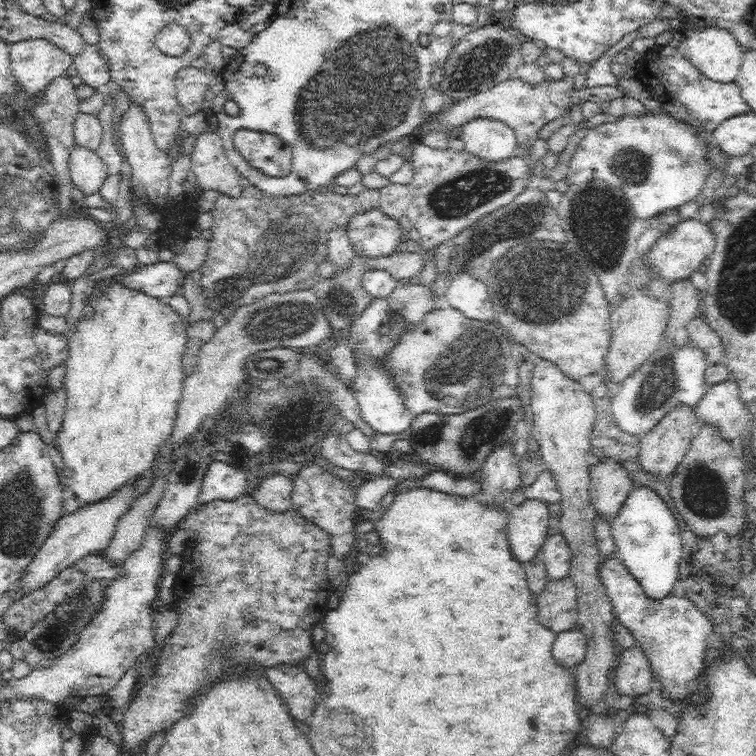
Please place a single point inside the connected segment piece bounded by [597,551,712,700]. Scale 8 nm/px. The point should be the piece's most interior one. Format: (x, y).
(672, 629)

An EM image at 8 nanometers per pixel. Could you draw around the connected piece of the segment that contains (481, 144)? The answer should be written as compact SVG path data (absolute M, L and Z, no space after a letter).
M474 116L459 127L459 138L468 150L486 159L501 159L516 154L515 133L504 123L490 116Z

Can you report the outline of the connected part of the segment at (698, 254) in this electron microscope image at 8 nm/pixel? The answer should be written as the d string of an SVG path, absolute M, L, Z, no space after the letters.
M697 215L686 218L686 220L681 219L667 233L661 234L648 254L648 264L656 266L662 278L670 283L674 279L688 277L694 271L699 272L703 269L703 260L709 258L717 246L712 230L709 223L702 221Z

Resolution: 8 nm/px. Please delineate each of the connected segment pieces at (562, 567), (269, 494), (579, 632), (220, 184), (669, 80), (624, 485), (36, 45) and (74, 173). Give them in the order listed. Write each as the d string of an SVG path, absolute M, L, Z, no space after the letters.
M561 528L548 534L538 555L544 559L550 578L562 578L562 576L569 574L572 553Z
M286 472L271 473L262 478L254 497L260 505L270 510L286 510L292 506L294 492L294 475Z
M579 626L556 633L552 644L552 654L564 665L574 667L584 658L588 645L588 637Z
M214 132L197 136L192 151L192 171L202 188L214 189L221 194L240 196L246 180L228 160L221 137Z
M666 45L648 51L638 65L638 76L648 90L662 94L665 99L679 102L687 112L699 119L700 123L713 132L722 120L753 111L743 98L740 85L736 79L720 81L704 75L677 48Z
M612 455L592 458L589 471L591 503L597 513L611 519L634 488L632 475Z
M48 35L9 43L9 59L17 84L32 94L55 78L67 76L73 65L73 57L57 47Z
M78 143L69 148L67 163L71 180L84 194L97 192L108 176L107 166L95 150Z

